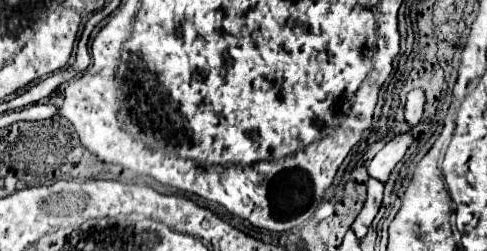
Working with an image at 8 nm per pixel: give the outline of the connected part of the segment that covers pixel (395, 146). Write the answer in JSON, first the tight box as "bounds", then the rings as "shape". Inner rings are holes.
{"bounds":[367,133,413,183],"shape":[[[401,133],[401,135],[393,137],[369,163],[369,167],[367,167],[369,175],[381,183],[387,183],[393,167],[403,159],[403,155],[411,143],[413,143],[413,137],[409,133]]]}

